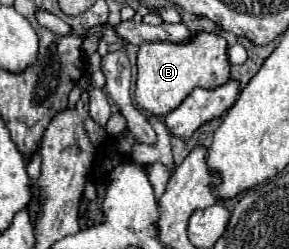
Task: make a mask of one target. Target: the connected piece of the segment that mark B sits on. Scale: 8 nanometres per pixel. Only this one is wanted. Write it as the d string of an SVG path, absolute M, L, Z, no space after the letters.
M196 33L190 43L176 45L168 41L144 43L137 54L135 101L142 110L157 116L174 111L196 87L216 89L230 79L228 47L216 33Z

